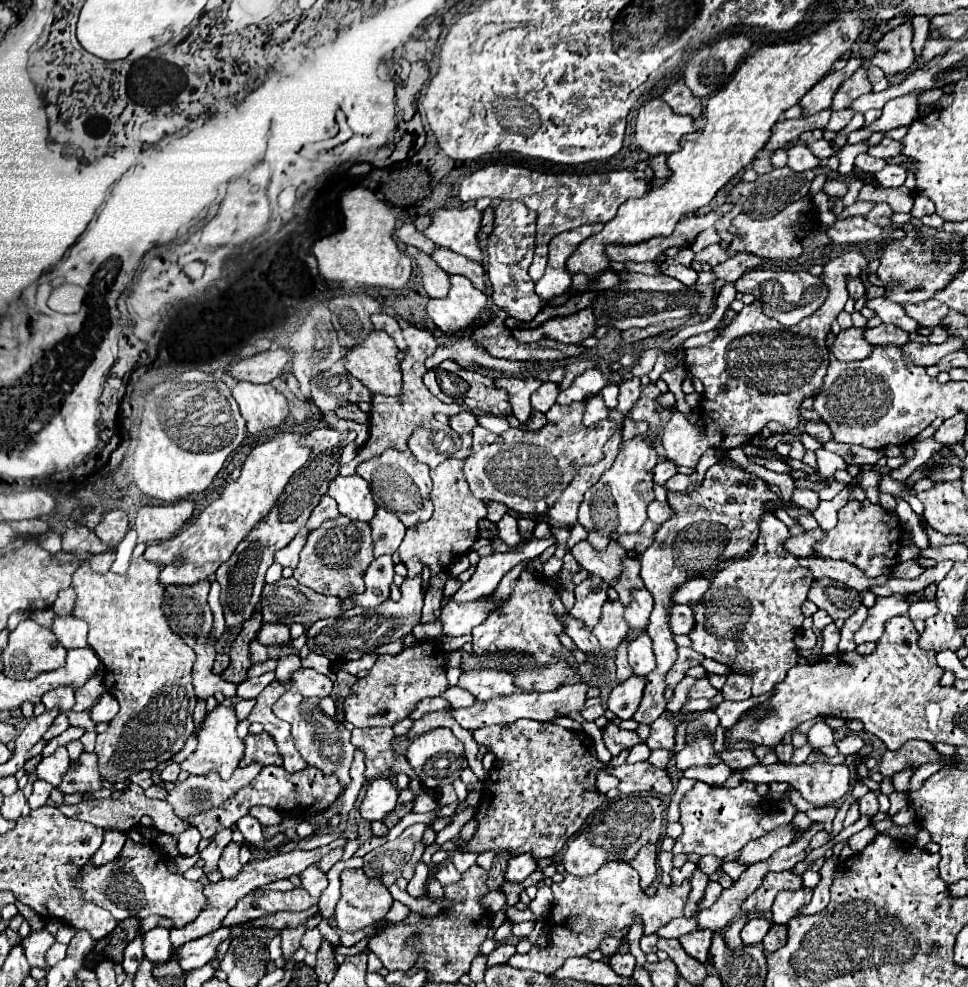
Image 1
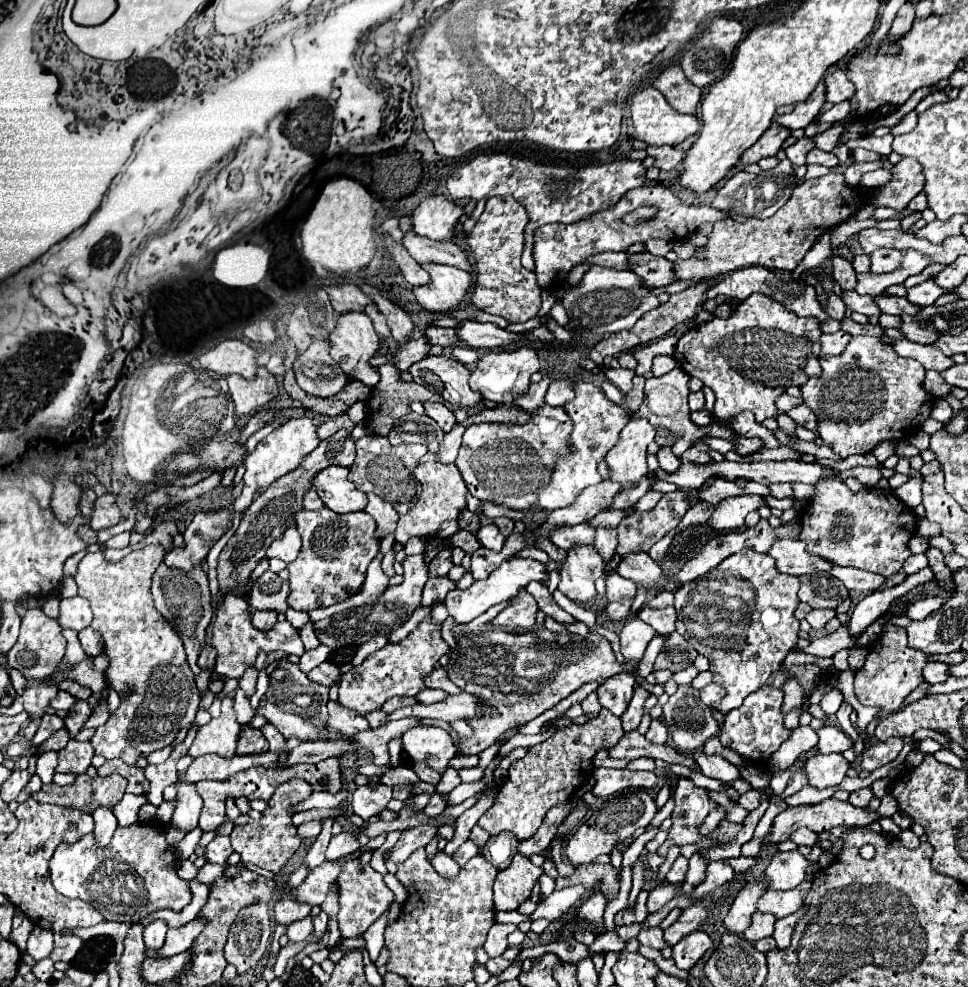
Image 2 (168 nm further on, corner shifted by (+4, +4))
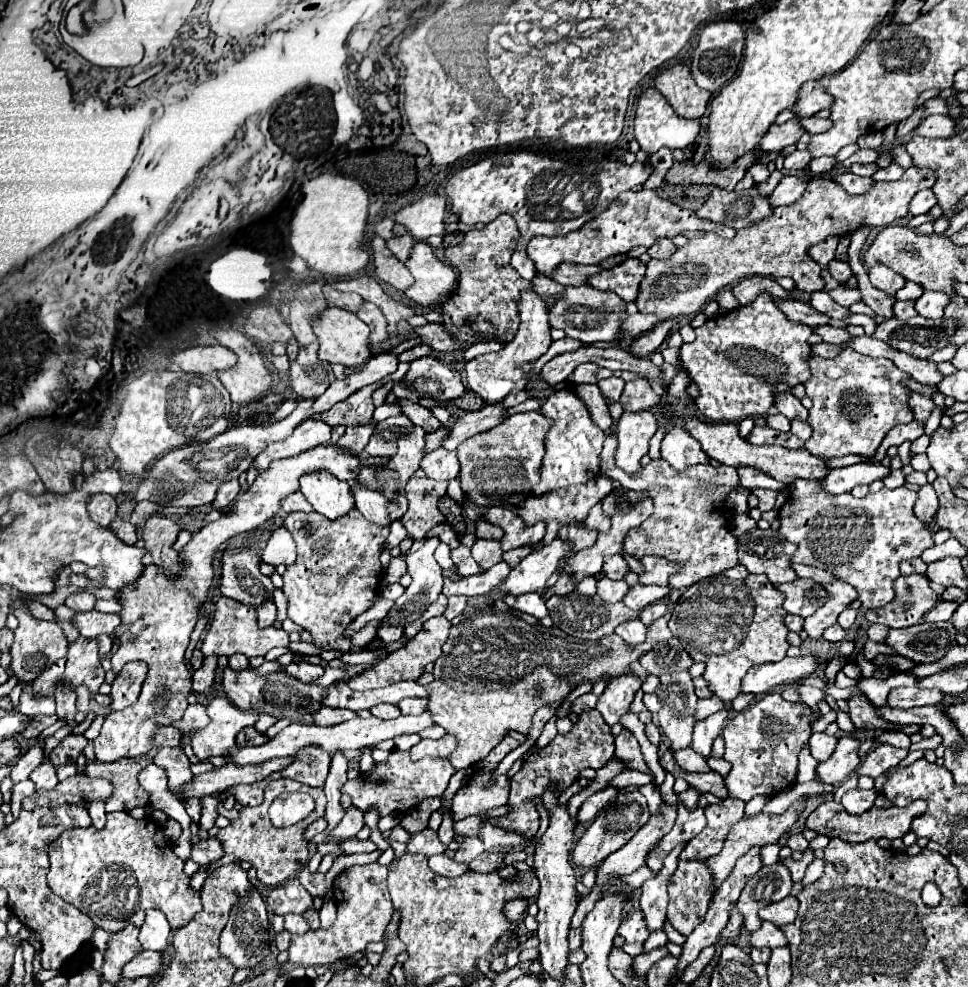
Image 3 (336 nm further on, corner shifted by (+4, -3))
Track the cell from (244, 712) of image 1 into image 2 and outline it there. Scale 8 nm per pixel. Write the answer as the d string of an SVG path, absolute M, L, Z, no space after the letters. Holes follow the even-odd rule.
M249 667L239 679L239 687L245 691L247 697L251 697L255 693L255 683L257 683L257 669Z

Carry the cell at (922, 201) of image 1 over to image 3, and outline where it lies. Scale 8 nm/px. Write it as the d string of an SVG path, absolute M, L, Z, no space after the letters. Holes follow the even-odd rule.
M921 190L921 192L911 200L909 212L911 212L913 216L917 216L917 214L927 214L935 204L937 204L937 198L933 196L933 192L931 192L931 190Z

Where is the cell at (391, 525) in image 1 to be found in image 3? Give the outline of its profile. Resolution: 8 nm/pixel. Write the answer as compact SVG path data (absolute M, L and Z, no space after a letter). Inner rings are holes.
M351 484L351 492L353 492L353 498L355 498L355 508L369 522L375 522L379 526L389 526L391 524L387 500L377 490L371 490L371 488L361 486L361 484Z

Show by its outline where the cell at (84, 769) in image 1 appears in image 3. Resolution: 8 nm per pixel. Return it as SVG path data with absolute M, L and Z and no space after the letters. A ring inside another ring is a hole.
M69 734L65 736L57 748L53 748L53 752L49 754L49 762L55 766L55 768L61 768L65 764L73 764L77 762L79 754L85 750L85 746L89 744L89 740L85 736L75 736L75 734Z

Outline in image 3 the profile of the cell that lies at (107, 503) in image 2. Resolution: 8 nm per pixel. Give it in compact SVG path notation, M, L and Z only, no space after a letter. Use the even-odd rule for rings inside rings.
M95 494L95 496L91 496L87 510L89 510L89 516L93 522L97 522L103 528L109 528L113 518L117 516L117 502L109 494Z

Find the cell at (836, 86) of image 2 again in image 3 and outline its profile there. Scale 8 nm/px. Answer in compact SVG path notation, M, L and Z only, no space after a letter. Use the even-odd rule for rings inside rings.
M807 82L801 88L799 100L797 100L793 112L797 116L813 116L819 110L831 108L831 106L833 106L833 96L829 96L825 92L825 86L823 84L815 84L815 82Z

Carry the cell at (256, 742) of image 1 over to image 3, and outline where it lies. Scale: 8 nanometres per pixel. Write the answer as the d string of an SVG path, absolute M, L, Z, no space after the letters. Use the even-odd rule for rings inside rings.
M245 728L237 734L237 748L247 748L247 746L261 746L267 742L267 736L257 732L255 728Z

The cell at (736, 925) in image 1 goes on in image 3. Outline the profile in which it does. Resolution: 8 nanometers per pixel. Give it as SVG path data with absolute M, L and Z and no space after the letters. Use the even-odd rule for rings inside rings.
M783 864L763 866L757 874L753 874L753 878L747 882L745 890L737 900L737 910L743 916L745 930L747 932L759 930L761 926L761 920L757 916L759 908L789 896L791 888L793 888L793 880Z

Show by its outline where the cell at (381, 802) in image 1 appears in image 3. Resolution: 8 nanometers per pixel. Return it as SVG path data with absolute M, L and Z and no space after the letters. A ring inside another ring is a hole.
M349 806L345 812L345 818L337 824L337 828L331 832L331 838L337 840L345 840L345 838L353 838L361 828L365 826L363 822L363 812L359 808Z

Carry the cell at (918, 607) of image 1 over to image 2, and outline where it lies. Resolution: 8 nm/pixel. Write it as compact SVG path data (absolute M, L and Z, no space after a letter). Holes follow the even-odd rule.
M927 597L927 599L921 599L921 601L913 603L913 605L905 611L905 615L907 615L911 621L921 621L921 619L925 619L927 615L935 613L937 609L941 609L943 603L945 603L943 597Z

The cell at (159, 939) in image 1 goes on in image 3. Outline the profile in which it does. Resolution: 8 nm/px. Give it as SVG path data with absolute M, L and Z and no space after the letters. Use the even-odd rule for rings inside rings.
M149 910L139 932L139 942L145 950L165 950L169 940L169 922L161 910Z

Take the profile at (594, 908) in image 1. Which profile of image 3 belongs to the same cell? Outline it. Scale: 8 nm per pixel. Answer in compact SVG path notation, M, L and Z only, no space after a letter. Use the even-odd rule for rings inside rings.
M799 798L799 800L797 800L795 804L791 804L789 810L787 810L785 814L781 814L781 816L775 816L775 814L757 814L757 816L753 816L751 820L741 820L737 826L733 826L733 830L729 832L729 836L727 836L727 840L725 840L723 850L721 850L717 856L705 860L707 868L711 868L711 878L713 878L715 888L729 876L729 872L733 870L733 866L735 866L735 862L737 862L737 858L739 858L741 854L749 852L749 848L753 848L753 846L765 846L765 844L777 842L777 840L781 838L781 834L787 832L787 830L795 824L795 820L797 820L797 816L799 816L801 810L803 810L803 804L801 804L801 798Z

